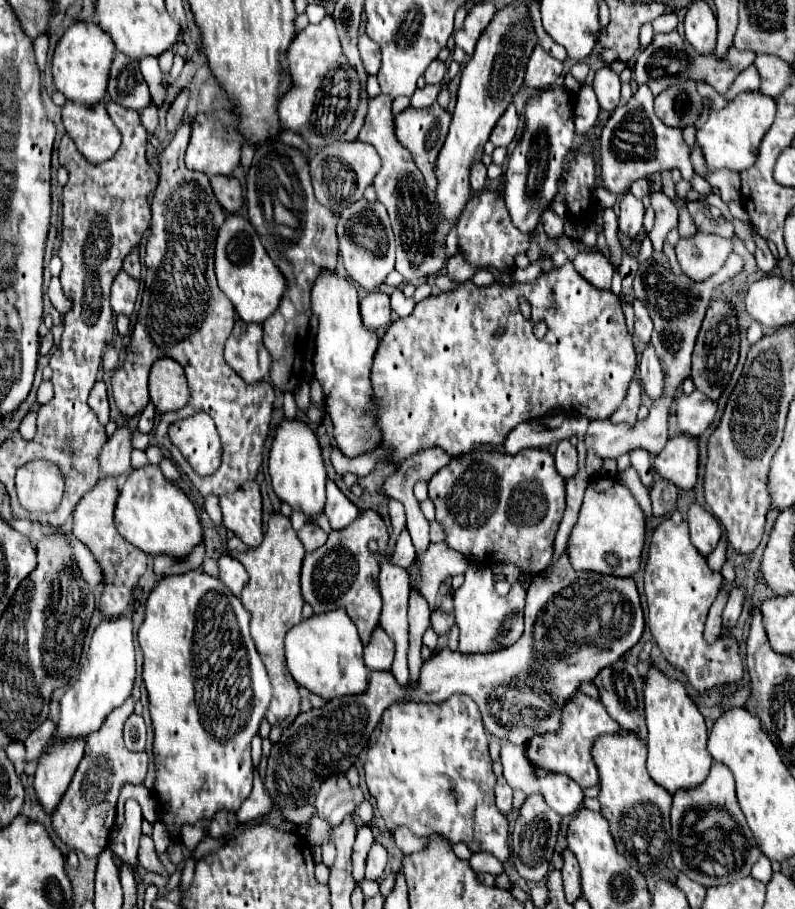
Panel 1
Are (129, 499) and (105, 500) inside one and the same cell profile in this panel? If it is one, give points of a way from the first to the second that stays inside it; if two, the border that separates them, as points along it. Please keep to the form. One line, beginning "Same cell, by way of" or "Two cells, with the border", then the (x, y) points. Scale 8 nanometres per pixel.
Two cells, with the border (121, 483), (114, 515), (116, 529), (128, 543), (131, 543), (148, 556)

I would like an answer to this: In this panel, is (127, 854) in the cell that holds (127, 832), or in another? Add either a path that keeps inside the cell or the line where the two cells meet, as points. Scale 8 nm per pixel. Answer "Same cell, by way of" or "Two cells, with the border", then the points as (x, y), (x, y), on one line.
Same cell, by way of (128, 854)

